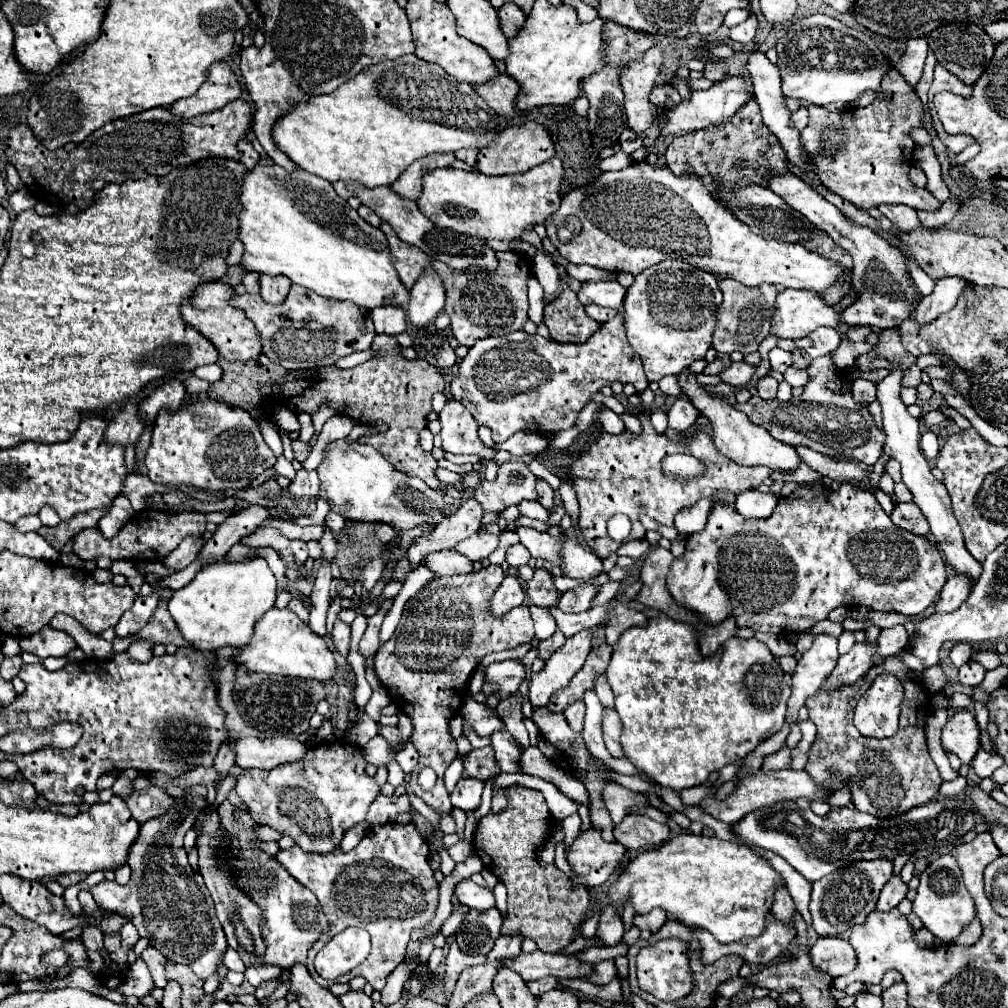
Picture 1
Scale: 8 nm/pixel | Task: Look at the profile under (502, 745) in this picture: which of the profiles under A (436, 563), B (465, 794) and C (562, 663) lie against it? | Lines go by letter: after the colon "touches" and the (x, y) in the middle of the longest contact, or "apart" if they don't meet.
A: apart
B: apart
C: apart

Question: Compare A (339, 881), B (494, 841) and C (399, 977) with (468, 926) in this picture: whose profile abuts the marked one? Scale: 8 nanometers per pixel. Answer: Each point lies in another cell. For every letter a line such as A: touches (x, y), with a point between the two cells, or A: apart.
A: apart
B: touches (501, 926)
C: apart

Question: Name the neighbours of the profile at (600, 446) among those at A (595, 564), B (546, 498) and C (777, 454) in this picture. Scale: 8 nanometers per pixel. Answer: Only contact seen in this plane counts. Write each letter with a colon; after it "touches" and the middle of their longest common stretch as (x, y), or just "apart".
A: touches (593, 551)
B: apart
C: touches (736, 462)

